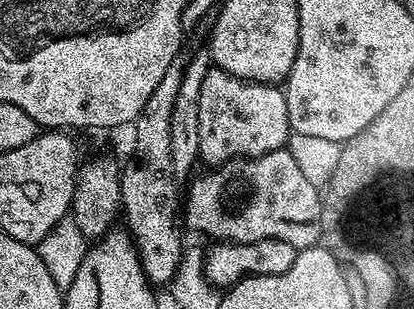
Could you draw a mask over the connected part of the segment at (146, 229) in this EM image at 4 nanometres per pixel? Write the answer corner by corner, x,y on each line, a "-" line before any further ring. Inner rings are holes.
183,47
172,59
171,66
164,71
164,76
160,79
159,86
152,91
151,98
144,103
144,108
140,115
132,123
134,129
134,165
126,164
121,168
121,197
122,197
122,217
126,222
127,232
130,234
137,247
137,253
140,255
141,267
153,286
165,286
169,284
174,277
184,248
184,241
180,237
178,225
176,223
176,199
179,193
176,193
176,178
171,171
171,121
173,104
176,103
177,92
180,91
181,80
184,77
184,71
193,57
193,50

